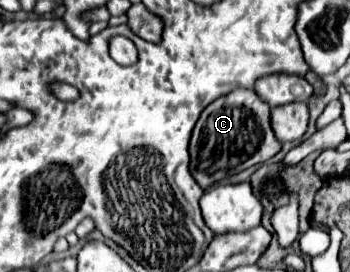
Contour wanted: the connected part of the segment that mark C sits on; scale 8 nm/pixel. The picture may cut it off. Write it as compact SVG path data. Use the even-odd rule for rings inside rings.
M237 88L231 94L217 98L207 106L207 110L203 110L199 122L193 128L189 144L189 172L201 188L209 188L217 180L221 180L221 176L237 174L247 170L249 166L261 164L273 158L279 150L281 142L275 138L271 130L269 104L263 102L255 94L255 90Z

